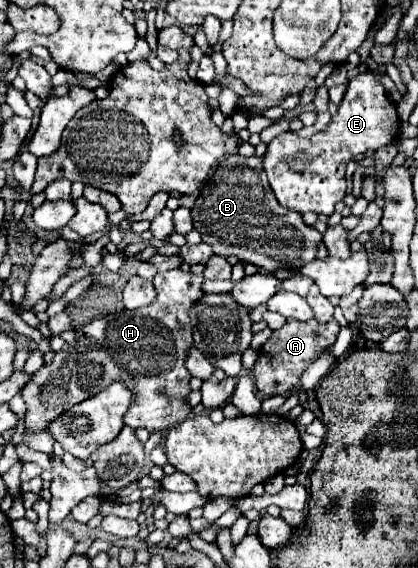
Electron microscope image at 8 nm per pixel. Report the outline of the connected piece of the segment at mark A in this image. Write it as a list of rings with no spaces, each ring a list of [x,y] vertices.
[[[288,319],[288,323],[274,331],[272,337],[266,341],[268,343],[268,353],[262,351],[260,359],[254,367],[254,371],[250,373],[258,393],[262,393],[264,397],[272,397],[272,395],[290,395],[294,391],[298,391],[298,379],[304,373],[304,369],[316,359],[316,355],[332,345],[336,341],[336,335],[340,331],[340,325],[336,319],[330,319],[328,323],[320,323],[316,319],[310,321],[296,321],[296,319]]]

